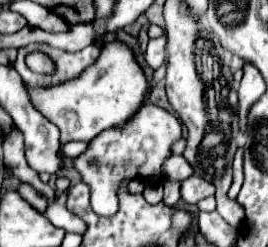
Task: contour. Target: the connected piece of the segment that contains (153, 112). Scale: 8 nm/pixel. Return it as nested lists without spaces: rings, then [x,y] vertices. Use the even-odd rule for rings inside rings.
[[[147,102],[133,117],[130,124],[122,130],[112,128],[102,132],[102,136],[90,142],[90,148],[74,160],[76,170],[82,174],[82,180],[92,188],[92,208],[100,216],[114,216],[118,210],[116,188],[122,180],[138,178],[142,182],[156,182],[162,176],[162,162],[170,154],[170,146],[180,138],[182,124],[170,112]]]

